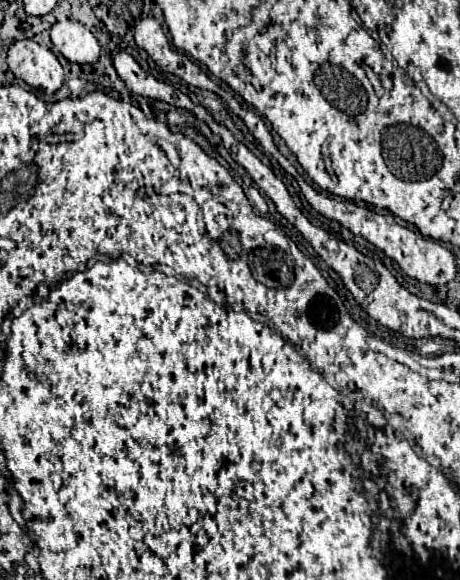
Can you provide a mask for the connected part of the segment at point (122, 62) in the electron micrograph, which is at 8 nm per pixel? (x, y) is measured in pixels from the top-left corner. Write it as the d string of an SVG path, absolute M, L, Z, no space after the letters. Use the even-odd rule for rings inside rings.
M119 51L119 53L113 57L113 65L115 65L119 77L125 81L125 85L127 85L135 95L143 95L143 97L151 97L151 99L161 99L161 101L167 101L167 103L171 103L171 105L177 103L175 89L173 89L169 83L159 81L159 79L155 79L151 73L143 71L143 69L139 67L139 63L137 63L131 55Z

